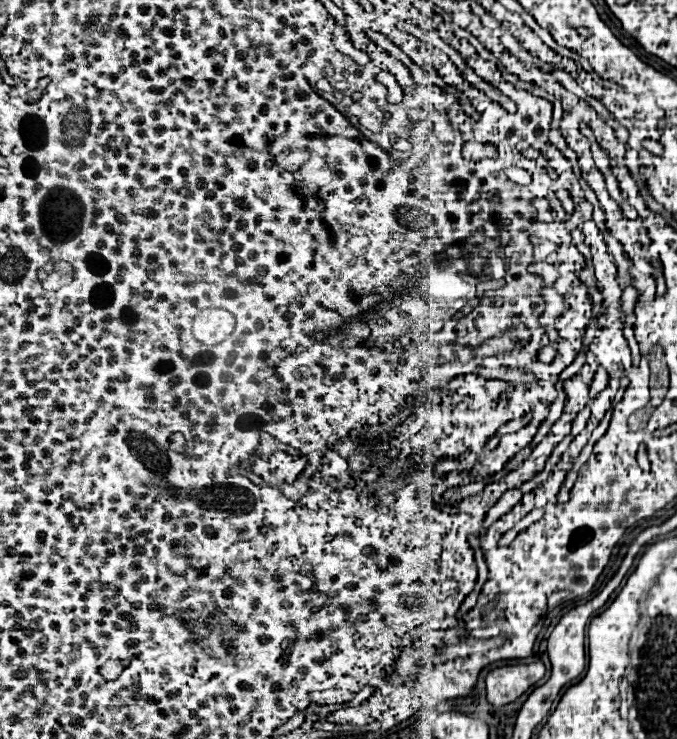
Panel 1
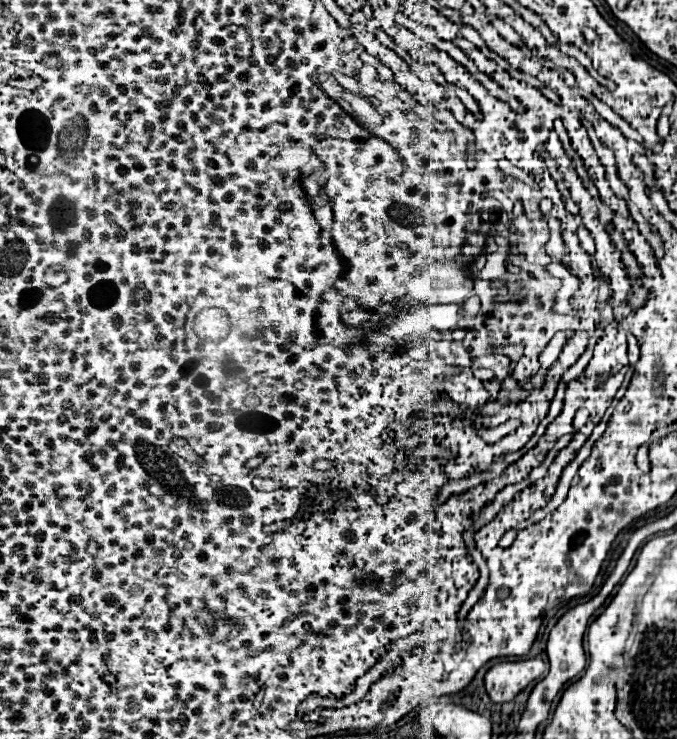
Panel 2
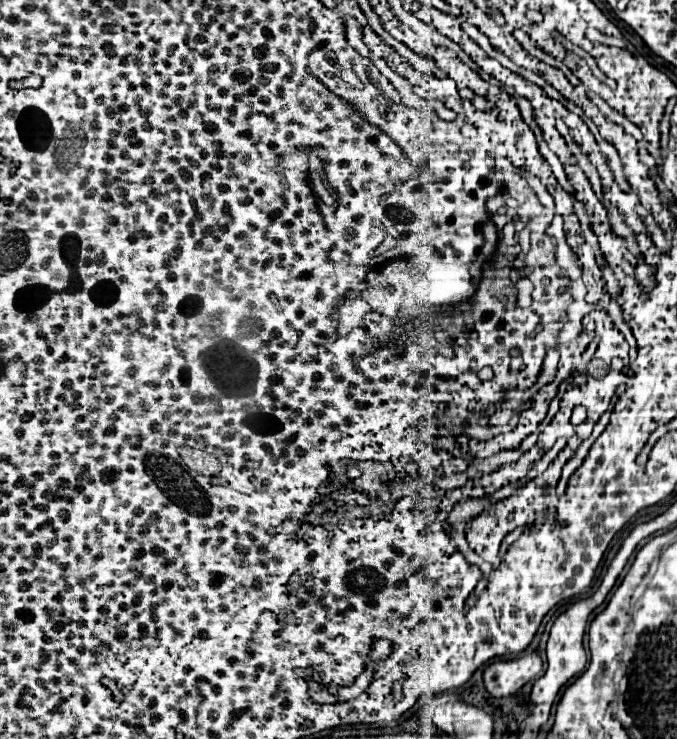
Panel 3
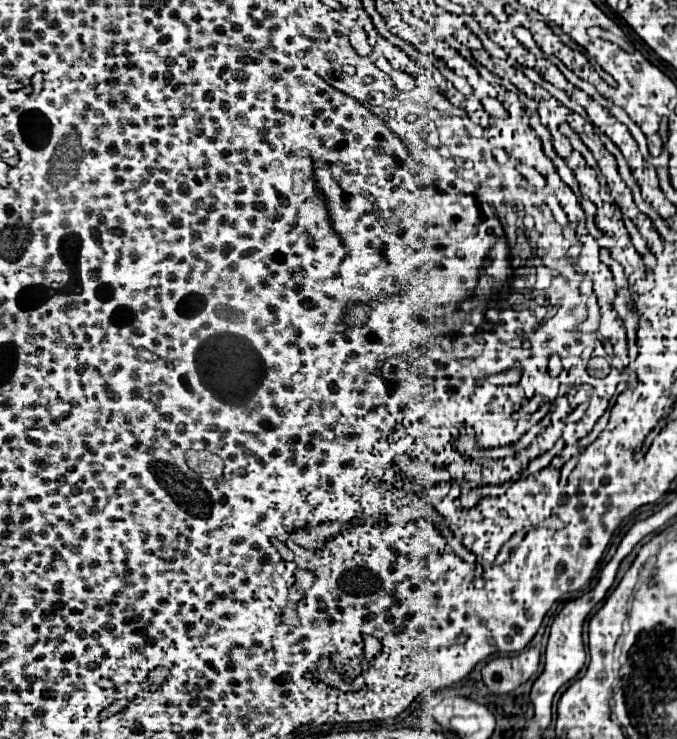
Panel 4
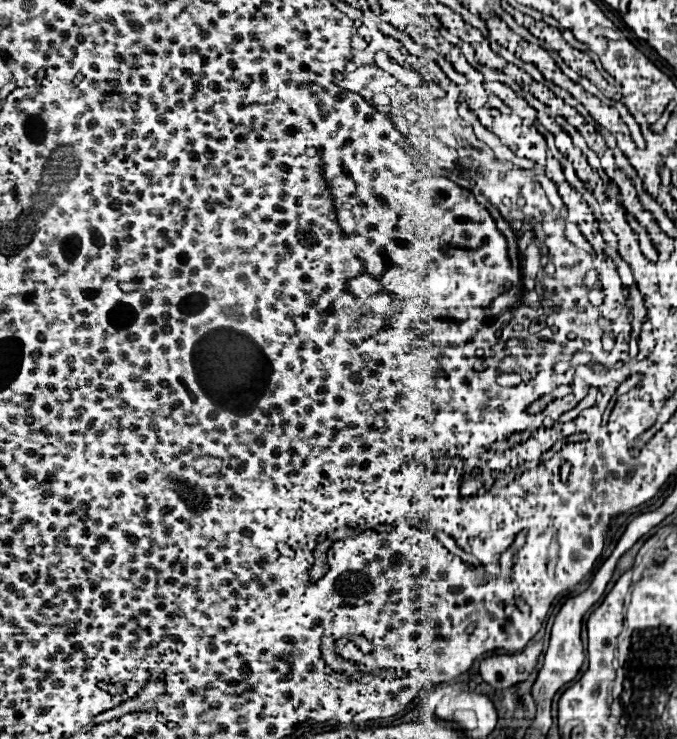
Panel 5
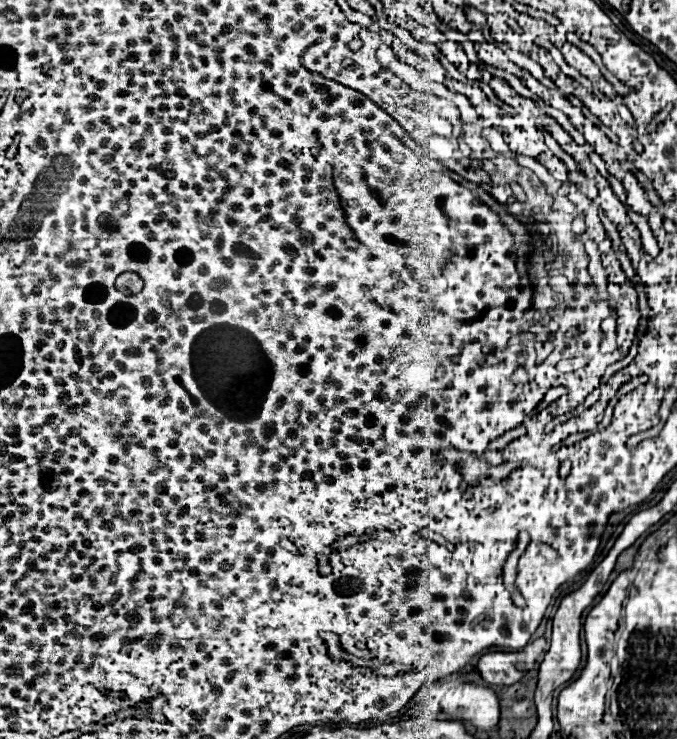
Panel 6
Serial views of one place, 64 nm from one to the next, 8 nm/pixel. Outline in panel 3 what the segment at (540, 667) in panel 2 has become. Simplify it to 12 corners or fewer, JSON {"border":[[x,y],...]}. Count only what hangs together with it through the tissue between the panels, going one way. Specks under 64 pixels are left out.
{"border":[[538,654],[484,670],[492,698],[508,698],[540,672]]}

